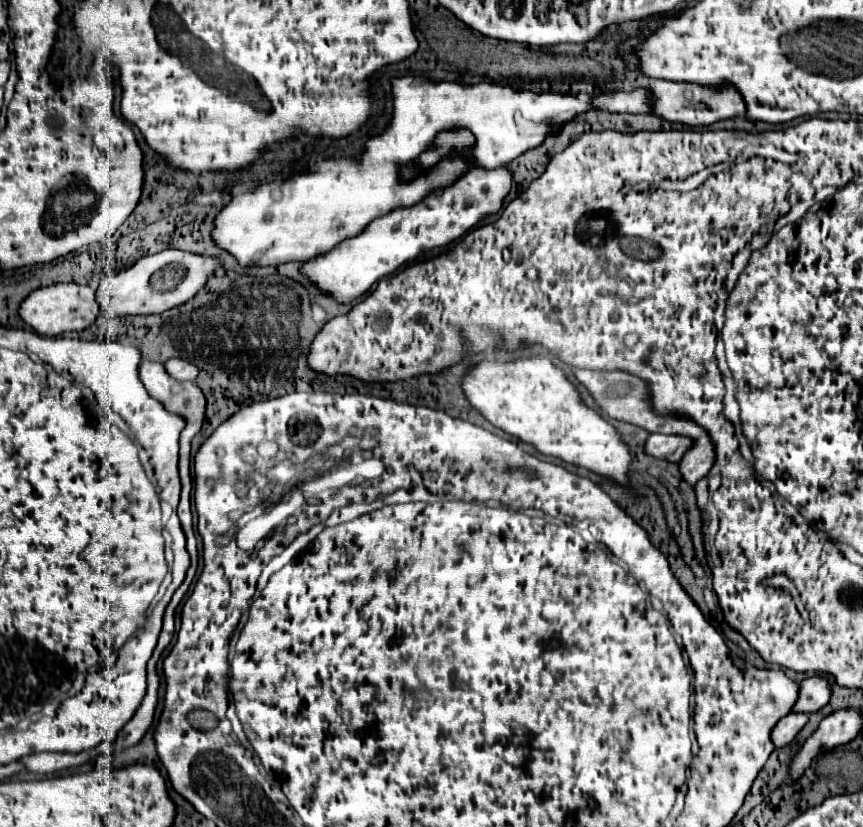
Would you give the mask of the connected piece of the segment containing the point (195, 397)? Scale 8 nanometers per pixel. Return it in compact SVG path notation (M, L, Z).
M143 361L143 363L141 363L141 381L143 381L143 385L149 389L149 395L153 395L155 399L163 401L163 403L165 403L165 407L167 407L169 411L179 413L181 417L185 417L185 419L187 419L187 427L185 427L185 431L181 433L179 438L180 448L178 469L183 489L181 489L180 493L177 515L181 523L181 527L183 527L183 533L185 533L185 537L187 537L187 551L189 551L189 555L191 555L191 567L189 567L189 571L187 571L187 577L185 577L183 585L175 591L175 595L173 595L173 599L171 599L171 603L169 603L169 607L167 607L167 611L165 611L165 619L163 619L163 629L161 629L161 635L159 635L159 643L157 643L157 647L155 647L155 651L153 651L153 657L149 659L149 665L147 665L147 683L161 683L161 677L159 677L159 673L157 673L157 661L159 661L159 657L161 657L163 649L165 649L165 647L171 643L171 639L173 639L173 633L175 633L175 617L173 617L173 615L175 615L175 609L177 609L179 601L183 599L183 595L187 593L187 589L189 589L189 585L191 585L191 581L193 581L193 577L195 577L199 565L197 539L195 537L195 533L193 533L193 525L191 525L191 503L189 503L189 497L191 497L189 451L191 451L191 439L193 439L193 437L201 431L201 425L203 425L203 421L205 421L205 407L207 407L207 399L205 399L205 395L203 395L203 391L199 389L199 385L197 385L197 383L191 383L191 381L187 381L187 383L185 383L185 381L177 381L177 379L173 379L173 377L165 371L165 365L163 365L163 363Z

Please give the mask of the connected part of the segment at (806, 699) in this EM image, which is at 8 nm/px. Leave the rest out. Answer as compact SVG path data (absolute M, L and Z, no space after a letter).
M815 675L815 677L807 677L801 681L801 691L799 691L799 699L797 705L793 705L793 711L799 713L815 713L821 707L825 707L831 699L831 681L827 677Z

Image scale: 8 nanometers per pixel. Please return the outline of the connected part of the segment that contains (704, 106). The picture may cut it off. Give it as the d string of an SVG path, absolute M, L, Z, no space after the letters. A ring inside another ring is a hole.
M651 81L649 85L655 99L655 113L669 121L681 121L687 125L709 125L719 119L729 119L735 115L745 115L747 107L741 93L729 85L693 85L693 83L677 83L677 81Z

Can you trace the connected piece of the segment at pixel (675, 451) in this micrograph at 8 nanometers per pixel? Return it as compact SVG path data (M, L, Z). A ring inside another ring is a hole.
M651 435L645 443L645 451L653 457L667 459L673 463L679 463L683 455L693 447L693 439L685 435Z

